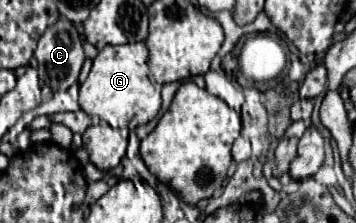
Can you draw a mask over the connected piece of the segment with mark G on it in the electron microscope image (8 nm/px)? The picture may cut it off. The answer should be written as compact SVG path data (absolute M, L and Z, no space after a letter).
M134 42L134 44L122 44L122 46L104 46L98 56L94 58L92 70L88 78L80 84L80 108L102 122L108 122L112 128L136 128L140 124L148 124L156 114L160 112L160 96L164 84L158 84L154 80L148 66L148 46L144 42Z

